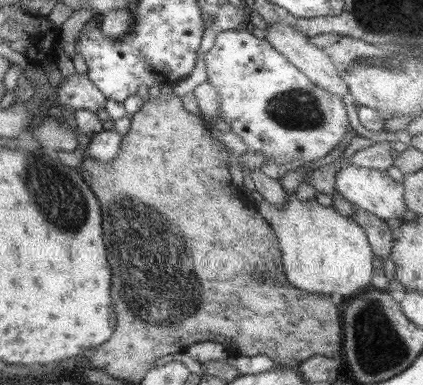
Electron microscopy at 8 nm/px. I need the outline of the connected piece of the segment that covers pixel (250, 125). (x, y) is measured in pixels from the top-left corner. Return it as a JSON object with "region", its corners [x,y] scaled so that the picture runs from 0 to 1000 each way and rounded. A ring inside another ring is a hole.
{"region":[[[565,78],[513,81],[506,122],[487,138],[489,208],[520,249],[520,306],[586,379],[589,395],[624,400],[636,421],[674,426],[695,416],[740,421],[773,405],[830,338],[811,262],[785,239],[740,218],[669,140],[629,101],[615,104],[589,83]]]}

